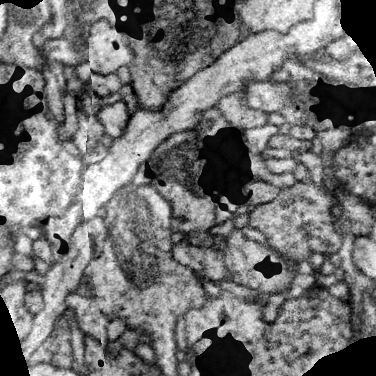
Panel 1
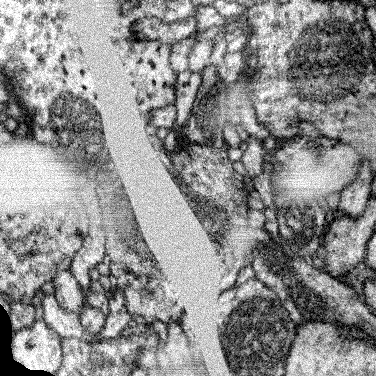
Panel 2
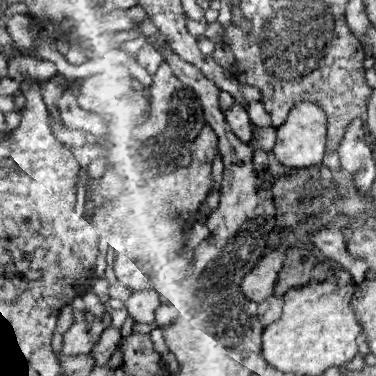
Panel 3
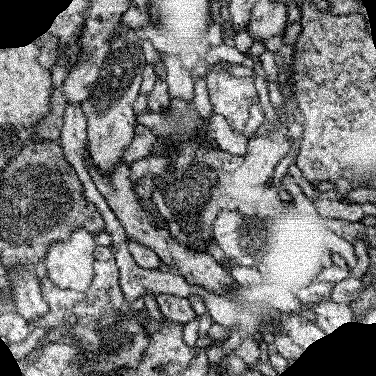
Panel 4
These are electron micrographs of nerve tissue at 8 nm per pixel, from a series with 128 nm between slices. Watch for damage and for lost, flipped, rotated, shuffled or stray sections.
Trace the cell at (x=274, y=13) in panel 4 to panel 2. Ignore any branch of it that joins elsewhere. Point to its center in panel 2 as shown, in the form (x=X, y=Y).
(x=69, y=294)

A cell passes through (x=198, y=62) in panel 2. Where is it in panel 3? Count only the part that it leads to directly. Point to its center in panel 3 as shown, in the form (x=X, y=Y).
(x=149, y=58)

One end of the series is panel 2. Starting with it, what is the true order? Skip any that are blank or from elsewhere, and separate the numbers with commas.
2, 3, 4, 1

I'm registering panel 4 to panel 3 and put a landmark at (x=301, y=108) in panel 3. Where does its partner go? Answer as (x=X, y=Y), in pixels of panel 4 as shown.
(x=85, y=283)

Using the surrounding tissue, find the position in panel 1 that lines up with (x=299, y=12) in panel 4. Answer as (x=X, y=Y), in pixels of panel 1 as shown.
(x=357, y=287)

